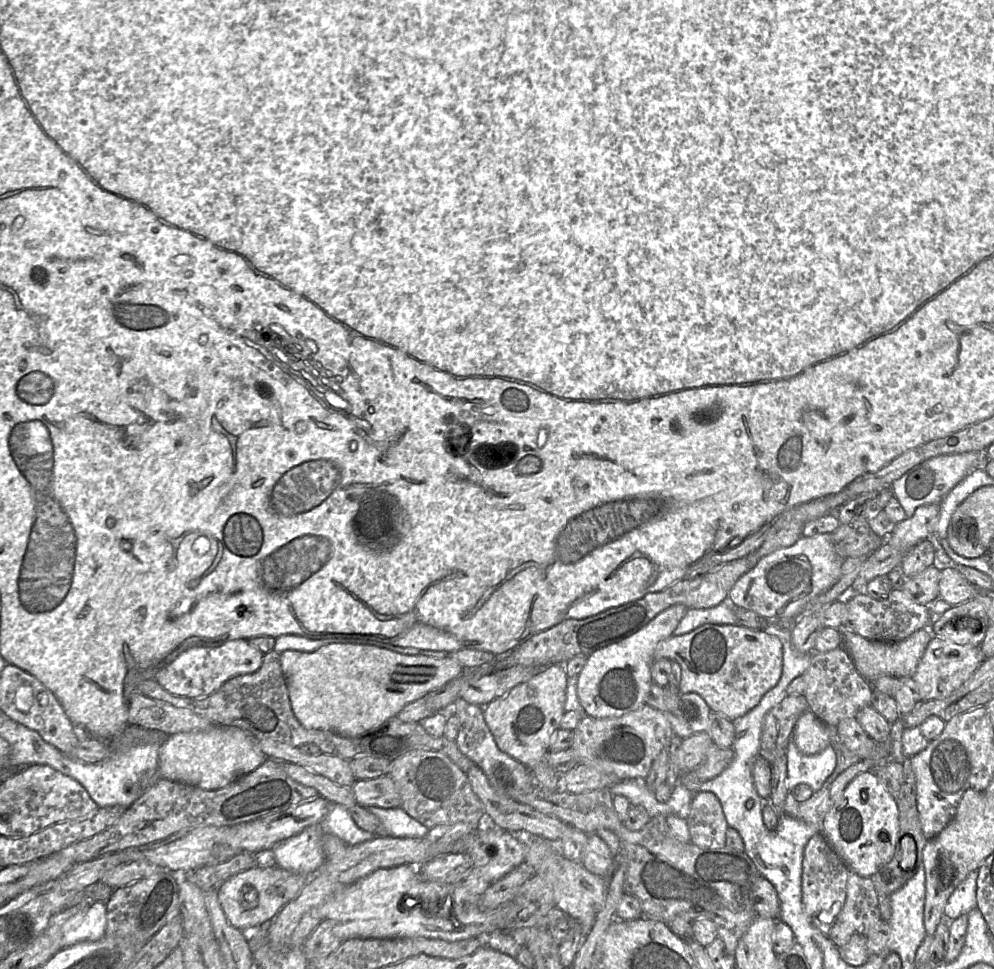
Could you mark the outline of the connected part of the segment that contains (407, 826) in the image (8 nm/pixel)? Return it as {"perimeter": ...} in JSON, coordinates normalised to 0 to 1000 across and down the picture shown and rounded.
{"perimeter":[[[368,833],[384,851],[386,862],[401,865],[427,865],[432,859],[429,852],[414,844],[404,834]]]}

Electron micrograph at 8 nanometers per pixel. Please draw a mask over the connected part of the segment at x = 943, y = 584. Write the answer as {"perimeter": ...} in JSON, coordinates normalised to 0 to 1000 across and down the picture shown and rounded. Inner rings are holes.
{"perimeter":[[[960,586],[947,588],[945,617],[961,625],[980,616],[981,605]]]}

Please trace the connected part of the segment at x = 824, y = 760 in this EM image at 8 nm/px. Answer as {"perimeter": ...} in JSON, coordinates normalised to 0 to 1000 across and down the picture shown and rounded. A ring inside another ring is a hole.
{"perimeter":[[[795,765],[792,776],[791,811],[794,816],[805,808],[814,810],[822,817],[840,795],[842,780],[838,769],[820,779],[807,778]]]}

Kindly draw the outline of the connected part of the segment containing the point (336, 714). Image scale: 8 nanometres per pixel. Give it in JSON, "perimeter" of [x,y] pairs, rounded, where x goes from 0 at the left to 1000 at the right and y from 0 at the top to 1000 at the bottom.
{"perimeter":[[[336,663],[315,673],[287,671],[282,685],[288,703],[293,731],[298,742],[308,752],[334,754],[358,762],[378,752],[411,725],[449,707],[467,693],[467,688],[454,677],[444,680],[425,676],[405,676],[373,664]]]}

